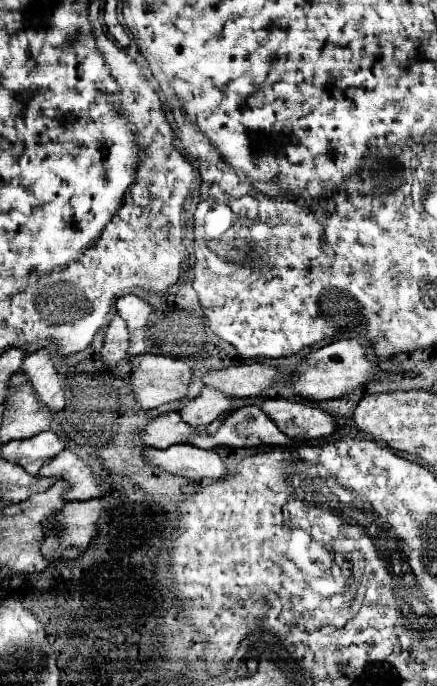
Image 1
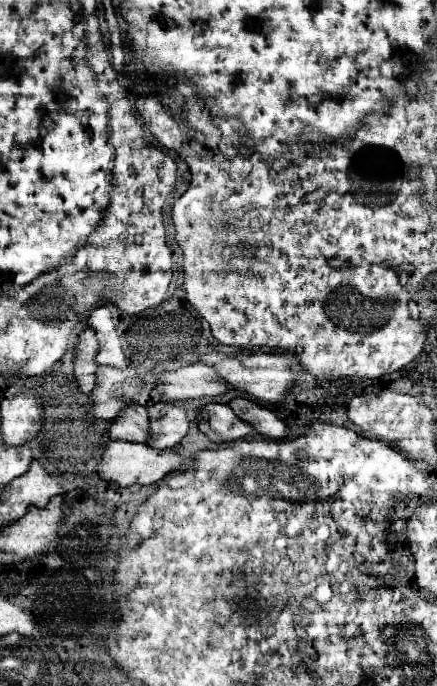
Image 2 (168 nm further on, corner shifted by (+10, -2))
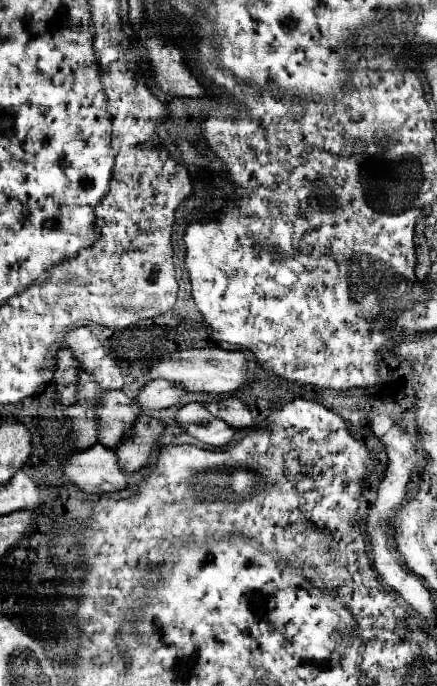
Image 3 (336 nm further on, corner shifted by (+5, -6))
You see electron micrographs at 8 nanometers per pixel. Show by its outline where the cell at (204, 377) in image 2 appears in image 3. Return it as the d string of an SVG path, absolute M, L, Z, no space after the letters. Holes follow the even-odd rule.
M153 380L135 398L135 404L141 408L169 408L175 406L183 394L187 392L179 386L171 386L165 380Z

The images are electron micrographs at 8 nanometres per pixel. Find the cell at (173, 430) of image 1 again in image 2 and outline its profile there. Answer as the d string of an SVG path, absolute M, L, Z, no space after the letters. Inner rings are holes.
M130 404L110 428L112 440L130 440L130 442L148 442L150 438L150 420L148 410L140 404Z

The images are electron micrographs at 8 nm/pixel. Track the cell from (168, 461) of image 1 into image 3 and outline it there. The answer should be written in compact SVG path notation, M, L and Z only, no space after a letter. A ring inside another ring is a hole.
M95 444L89 450L83 450L83 452L75 452L67 460L61 460L61 470L71 484L75 484L79 490L89 492L89 494L117 492L117 490L127 488L127 476L129 474L123 468L119 468L117 456L113 454L113 450L109 450L101 444Z

